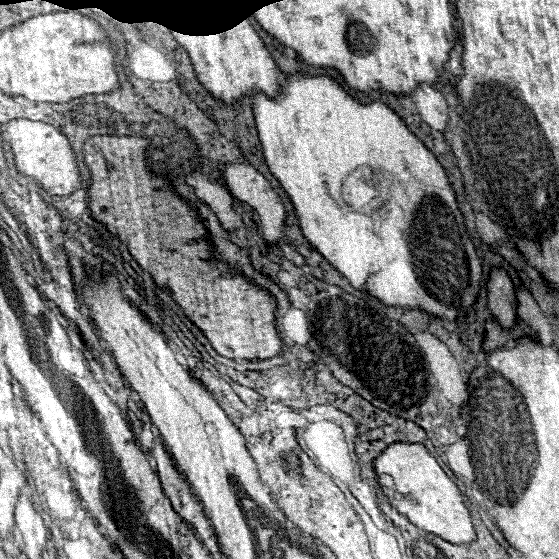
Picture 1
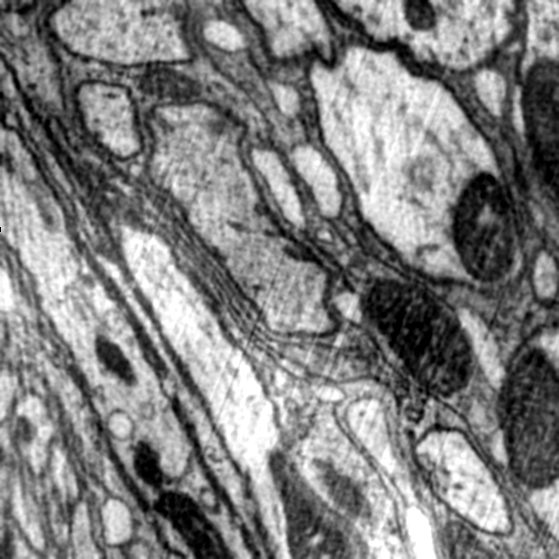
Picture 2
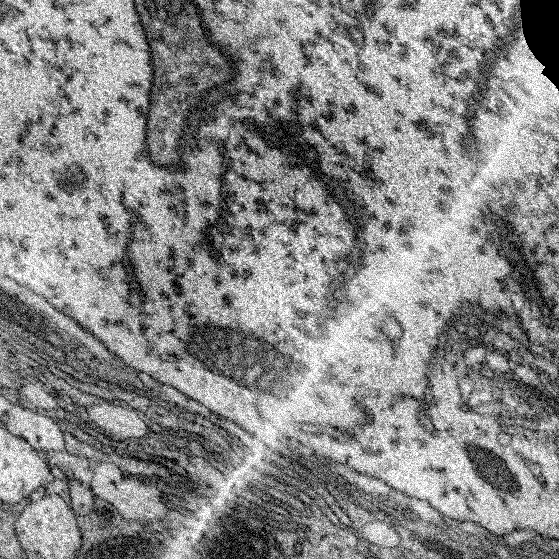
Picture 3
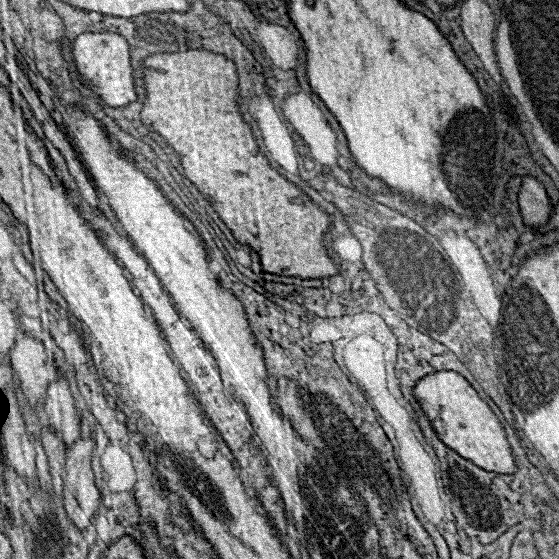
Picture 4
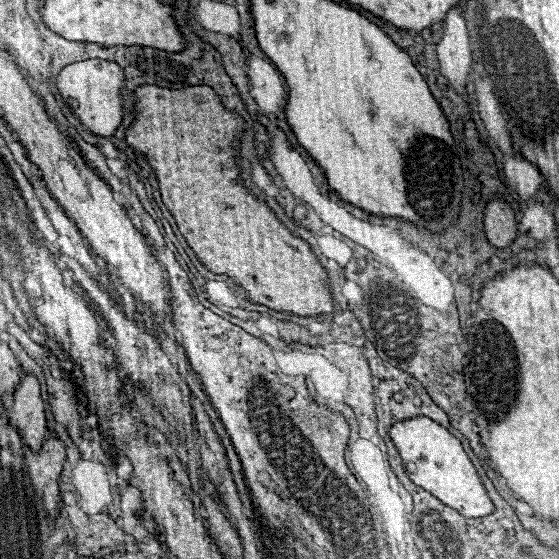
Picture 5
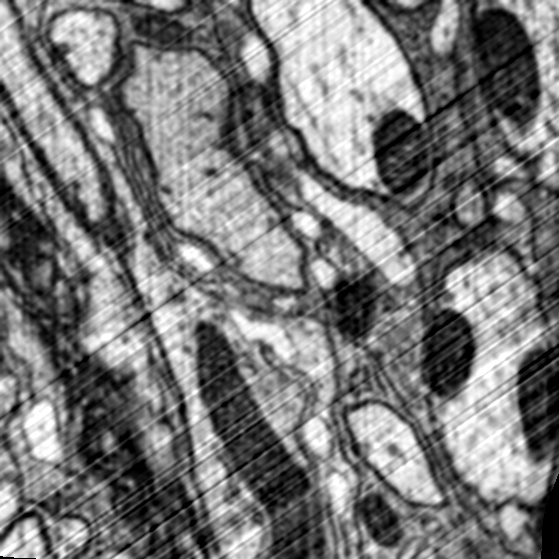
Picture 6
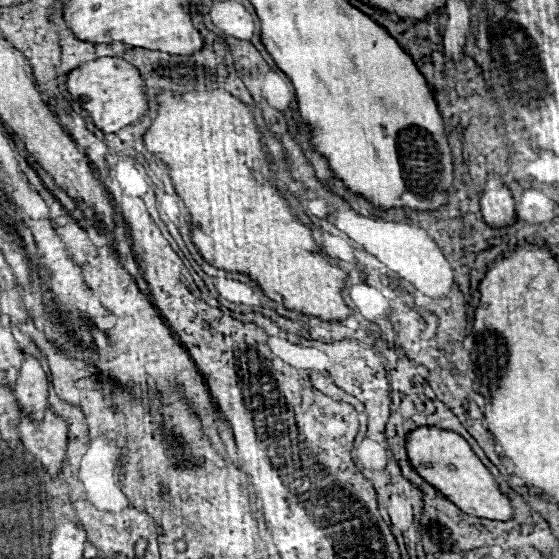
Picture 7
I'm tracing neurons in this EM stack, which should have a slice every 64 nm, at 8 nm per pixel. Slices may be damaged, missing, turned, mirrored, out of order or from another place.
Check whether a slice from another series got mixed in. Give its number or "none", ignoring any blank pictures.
3

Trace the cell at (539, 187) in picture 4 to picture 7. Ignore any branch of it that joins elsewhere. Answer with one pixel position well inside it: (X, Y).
(498, 209)

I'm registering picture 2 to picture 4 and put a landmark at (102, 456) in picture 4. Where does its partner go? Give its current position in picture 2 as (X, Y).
(105, 508)

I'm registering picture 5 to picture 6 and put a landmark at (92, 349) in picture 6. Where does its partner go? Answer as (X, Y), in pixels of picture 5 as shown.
(137, 395)

